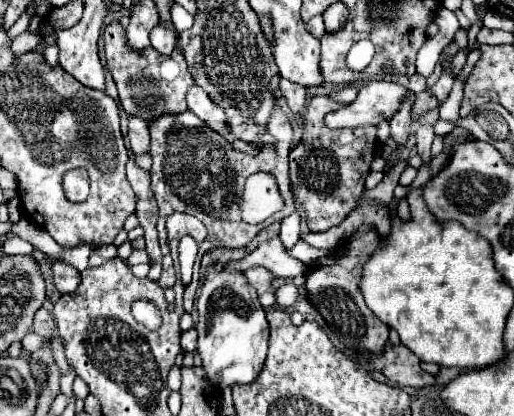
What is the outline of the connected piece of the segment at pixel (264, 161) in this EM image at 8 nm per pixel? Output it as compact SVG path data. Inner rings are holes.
M184 111L178 115L160 115L148 123L148 129L150 129L150 137L152 137L150 155L154 159L152 171L150 171L152 173L152 191L154 191L154 197L160 207L158 237L160 237L160 247L162 247L162 255L164 255L160 281L164 283L164 287L172 287L176 281L170 247L168 247L168 237L166 237L166 227L164 227L168 215L172 215L176 211L188 213L188 215L198 217L208 229L212 229L212 231L208 231L208 239L204 243L200 243L198 257L202 257L212 247L232 247L232 249L246 247L262 229L266 229L274 221L282 221L286 215L290 215L296 209L294 195L290 191L290 179L288 179L288 157L278 155L272 147L266 147L260 151L260 155L250 157L248 153L234 149L230 141L224 141L216 131L212 131L192 111ZM260 171L276 177L280 195L284 199L284 209L280 213L274 213L272 217L268 217L264 223L248 225L242 221L240 203L236 203L236 201L238 201L238 197L242 199L246 179Z

